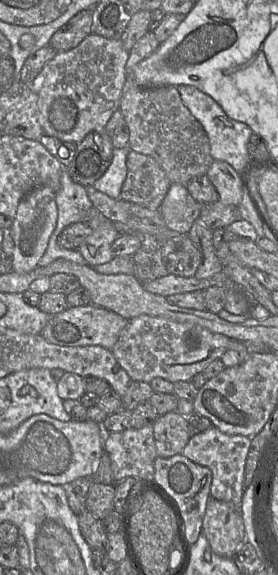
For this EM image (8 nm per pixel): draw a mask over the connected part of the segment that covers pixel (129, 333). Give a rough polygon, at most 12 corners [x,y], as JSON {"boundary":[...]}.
{"boundary":[[140,315],[111,352],[132,381],[190,381],[238,340]]}

